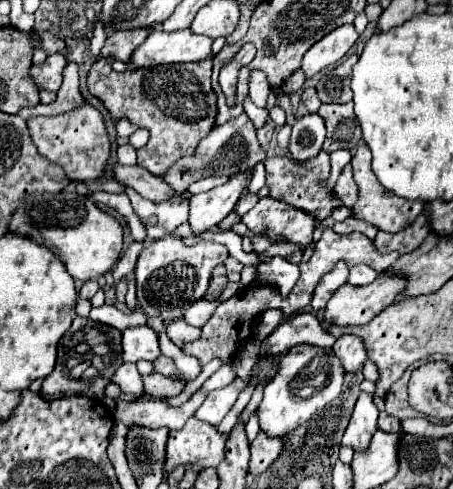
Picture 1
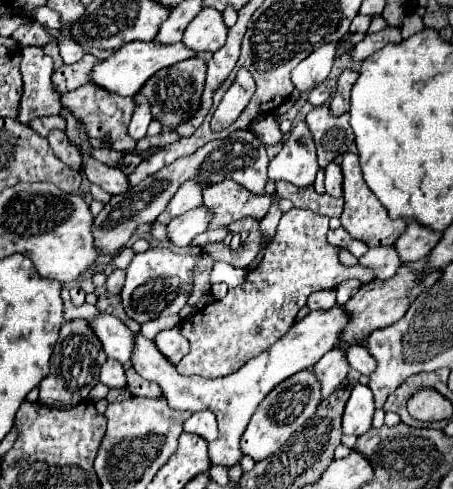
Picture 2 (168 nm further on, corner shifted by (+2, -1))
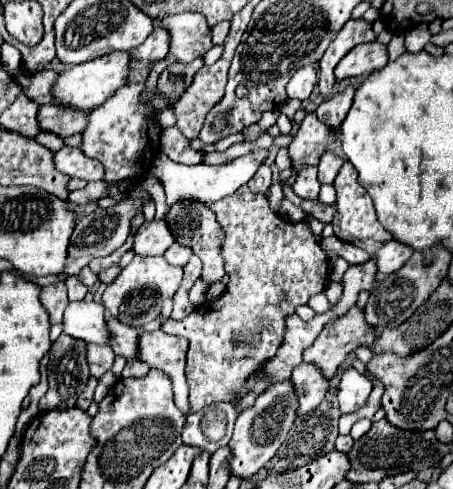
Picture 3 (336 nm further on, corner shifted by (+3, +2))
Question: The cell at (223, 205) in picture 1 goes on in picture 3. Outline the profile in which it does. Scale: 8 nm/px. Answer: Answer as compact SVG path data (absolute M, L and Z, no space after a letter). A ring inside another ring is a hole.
M163 219L151 223L145 221L135 233L133 251L141 257L153 257L153 255L163 255L165 249L171 245L173 245L173 235Z

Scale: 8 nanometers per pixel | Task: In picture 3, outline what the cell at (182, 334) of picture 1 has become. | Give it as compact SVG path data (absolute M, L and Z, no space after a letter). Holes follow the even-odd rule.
M139 331L139 359L149 367L161 369L173 381L175 405L183 415L189 415L189 389L185 379L187 341L177 335L157 331Z

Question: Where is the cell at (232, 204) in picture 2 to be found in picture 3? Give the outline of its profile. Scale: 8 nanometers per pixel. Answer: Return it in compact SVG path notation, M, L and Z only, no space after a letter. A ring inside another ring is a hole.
M247 185L239 187L233 195L211 203L217 215L225 239L221 245L221 255L225 261L225 273L229 275L227 293L211 303L203 303L183 321L169 319L161 331L169 335L181 335L189 341L187 351L187 383L189 383L189 403L191 413L201 411L207 405L217 405L221 401L233 401L241 391L243 383L253 377L265 361L269 361L281 341L283 341L283 321L299 305L307 305L309 297L321 293L327 283L327 255L319 243L315 243L313 233L305 223L291 223L281 219L271 211L267 199L259 193L251 193Z

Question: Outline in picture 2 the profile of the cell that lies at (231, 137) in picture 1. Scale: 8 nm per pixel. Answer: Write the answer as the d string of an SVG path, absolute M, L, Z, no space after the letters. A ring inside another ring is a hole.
M236 130L230 132L226 138L218 138L212 142L206 142L196 152L188 156L180 156L170 166L158 170L156 174L142 180L136 188L132 188L126 196L112 196L112 200L104 206L104 210L94 218L92 234L96 238L96 246L100 248L100 254L116 254L124 244L130 240L130 236L136 232L138 224L154 222L160 212L164 212L166 204L172 200L180 184L188 180L200 180L202 184L210 182L216 184L220 180L236 180L244 184L254 194L264 194L264 186L268 182L266 176L268 168L268 156L266 146L250 132L250 130Z

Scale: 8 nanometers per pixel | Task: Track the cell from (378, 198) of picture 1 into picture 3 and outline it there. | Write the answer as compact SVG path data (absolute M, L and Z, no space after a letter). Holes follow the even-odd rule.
M349 161L343 163L339 175L335 177L335 189L337 189L337 201L335 201L335 207L337 207L337 213L331 221L333 225L333 231L335 231L335 237L339 237L341 241L345 243L351 243L363 251L367 251L369 255L377 253L381 249L381 245L385 245L387 241L391 241L391 233L387 233L383 229L383 225L379 225L377 221L377 215L375 215L375 207L373 207L373 201L371 197L367 195L367 191L359 185L357 181L357 173L353 169L353 165Z

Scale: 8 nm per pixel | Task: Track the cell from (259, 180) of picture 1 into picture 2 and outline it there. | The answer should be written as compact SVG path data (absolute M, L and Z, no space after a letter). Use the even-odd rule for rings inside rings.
M300 120L284 140L282 150L270 160L268 179L286 180L304 188L314 182L318 169L316 144L308 132L306 120Z

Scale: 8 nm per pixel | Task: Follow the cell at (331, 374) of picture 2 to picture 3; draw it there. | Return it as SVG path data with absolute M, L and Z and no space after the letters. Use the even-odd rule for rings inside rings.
M311 363L299 365L299 369L295 369L295 373L291 375L291 383L295 385L295 395L299 397L297 415L305 415L307 411L315 409L315 405L323 401L329 389L329 381Z

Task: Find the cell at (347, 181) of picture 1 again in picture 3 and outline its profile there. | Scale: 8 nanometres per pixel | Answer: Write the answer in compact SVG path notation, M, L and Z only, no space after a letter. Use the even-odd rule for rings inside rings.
M325 151L323 157L321 157L321 161L319 161L319 165L317 165L317 169L319 169L319 177L317 179L321 183L333 183L335 177L337 177L337 173L339 173L339 169L341 169L341 165L343 165L341 157L337 157L331 151Z

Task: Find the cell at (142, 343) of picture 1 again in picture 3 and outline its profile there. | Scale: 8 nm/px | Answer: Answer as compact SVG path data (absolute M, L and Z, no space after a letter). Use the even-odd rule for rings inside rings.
M75 301L69 303L63 317L63 333L75 339L83 339L87 343L107 345L109 331L103 319L103 305Z

